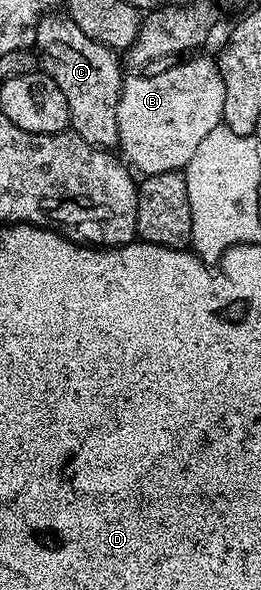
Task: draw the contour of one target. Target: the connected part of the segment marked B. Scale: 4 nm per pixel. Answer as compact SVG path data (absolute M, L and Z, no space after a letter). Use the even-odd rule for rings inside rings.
M194 56L155 76L127 75L118 99L117 147L122 148L121 155L146 176L185 169L200 142L222 124L225 97L219 61L206 56Z

